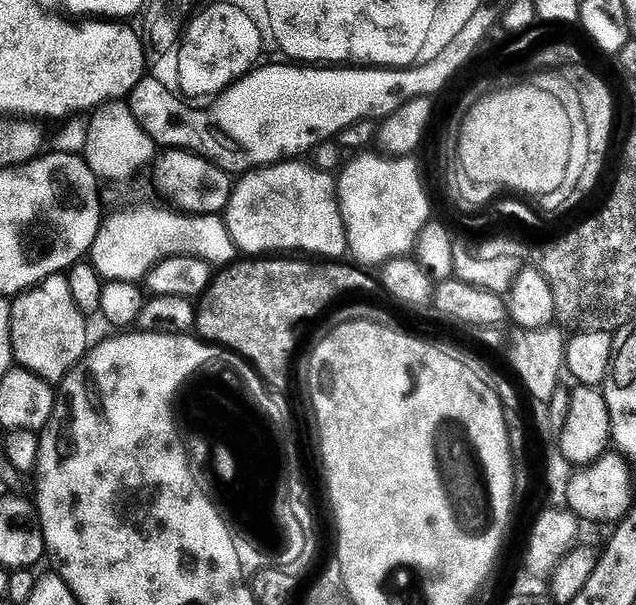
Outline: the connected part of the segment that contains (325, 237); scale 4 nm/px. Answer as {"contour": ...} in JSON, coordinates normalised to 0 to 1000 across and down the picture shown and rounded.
{"contour":[[[445,266],[425,276],[385,284],[362,319],[362,340],[352,350],[355,375],[362,382],[369,410],[388,415],[393,425],[412,425],[420,418],[469,418],[489,415],[489,423],[531,431],[546,420],[544,374],[531,337],[531,304],[517,283],[503,283],[481,266]]]}

